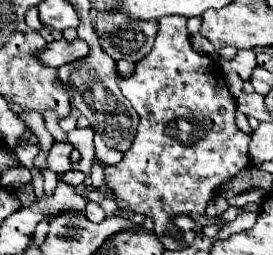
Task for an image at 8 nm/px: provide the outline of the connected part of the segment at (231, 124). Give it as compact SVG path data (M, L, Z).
M163 16L159 18L159 32L157 32L157 38L155 38L155 44L153 44L153 50L141 60L137 62L137 68L131 76L121 76L117 74L117 84L123 92L123 96L133 104L135 112L141 116L141 122L139 122L139 130L135 134L135 140L131 144L131 148L123 154L123 160L119 164L113 164L113 166L105 166L105 180L107 180L107 186L117 194L117 198L125 200L133 212L137 214L145 214L145 216L151 216L153 222L155 222L155 234L157 236L173 236L173 238L179 238L181 232L173 232L173 218L179 216L179 214L205 214L205 208L209 204L209 200L213 200L219 192L219 188L229 182L235 174L239 174L243 168L247 168L251 164L249 160L249 142L251 142L251 136L241 132L239 126L235 124L235 98L229 94L227 90L227 84L225 84L225 78L219 70L215 70L213 66L217 66L215 60L211 60L209 56L203 56L199 52L195 52L189 44L189 34L187 34L187 18L179 18L179 16Z

